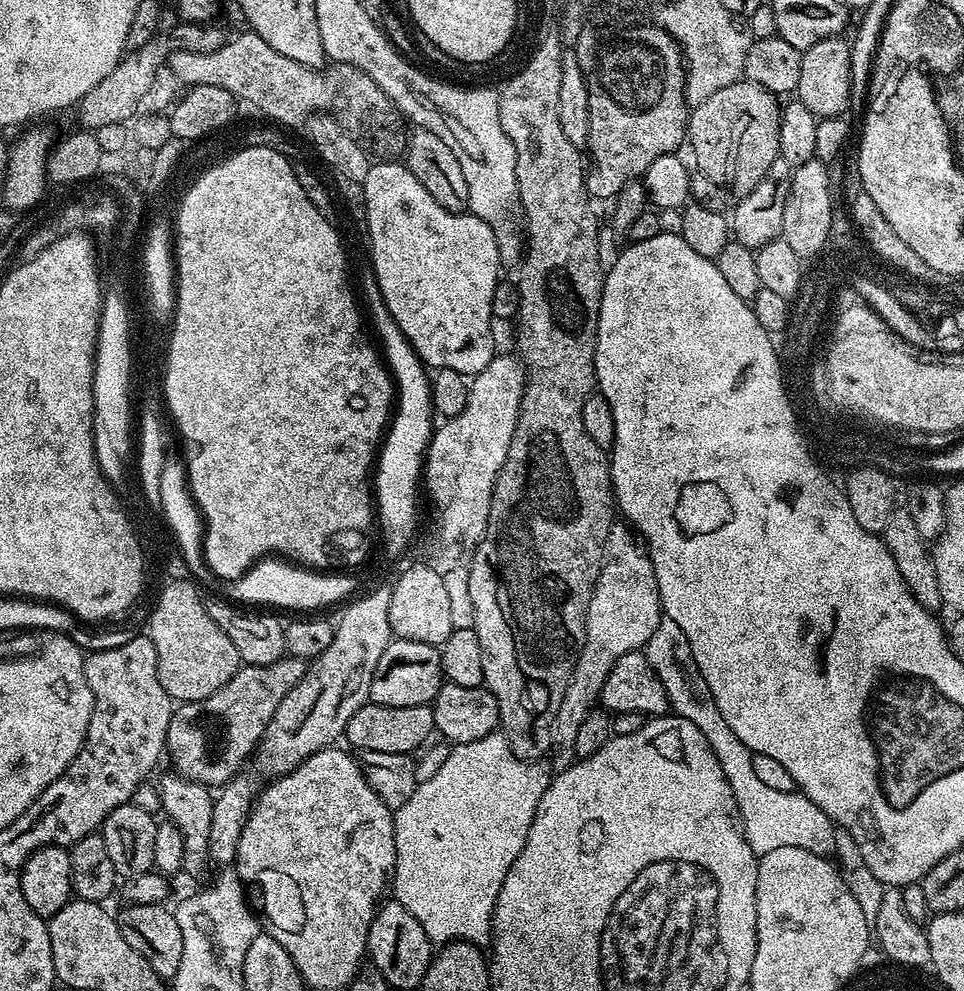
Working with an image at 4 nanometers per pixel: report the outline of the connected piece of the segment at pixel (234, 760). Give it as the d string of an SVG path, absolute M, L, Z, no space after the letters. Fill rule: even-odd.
M287 654L272 664L244 664L224 689L227 710L232 715L232 733L221 752L208 748L208 732L198 724L196 718L200 709L206 706L205 701L181 703L172 713L170 730L168 731L167 755L172 755L172 764L179 775L205 786L223 786L237 775L240 763L257 751L260 739L264 737L270 718L274 718L274 710L282 703L282 698L290 694L290 690L308 673L309 665L297 656Z

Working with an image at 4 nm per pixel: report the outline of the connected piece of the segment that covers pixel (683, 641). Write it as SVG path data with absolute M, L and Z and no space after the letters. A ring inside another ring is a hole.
M676 624L671 625L670 634L672 636L666 637L665 640L660 640L661 638L649 640L642 649L644 657L648 659L656 676L660 679L660 684L666 690L669 709L675 715L686 718L686 722L694 722L694 726L698 726L698 730L702 730L702 738L706 738L706 742L710 742L714 754L726 774L726 782L730 782L730 790L734 790L734 798L740 811L746 842L750 846L750 850L754 850L754 854L759 858L770 854L770 850L778 850L782 846L798 846L798 850L810 850L810 854L818 854L825 858L831 857L833 855L831 852L836 848L837 825L822 809L814 806L814 802L810 802L810 798L806 798L803 792L773 790L754 775L753 752L742 742L742 738L738 738L738 734L734 734L734 730L730 730L726 718L722 718L722 710L718 710L718 702L714 702L714 694L710 694L710 686L706 686L706 678L702 678L702 674L694 662L694 654L690 650L690 642L686 638L686 634L682 634L682 629Z

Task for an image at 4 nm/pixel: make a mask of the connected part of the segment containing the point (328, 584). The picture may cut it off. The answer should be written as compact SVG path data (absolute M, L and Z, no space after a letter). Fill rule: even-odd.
M271 556L257 561L245 575L235 581L231 587L232 598L248 606L266 604L290 610L318 610L345 601L352 590L350 577L334 573L309 569L287 559Z

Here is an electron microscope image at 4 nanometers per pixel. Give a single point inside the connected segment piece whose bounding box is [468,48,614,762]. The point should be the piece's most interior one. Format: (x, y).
(532, 576)

